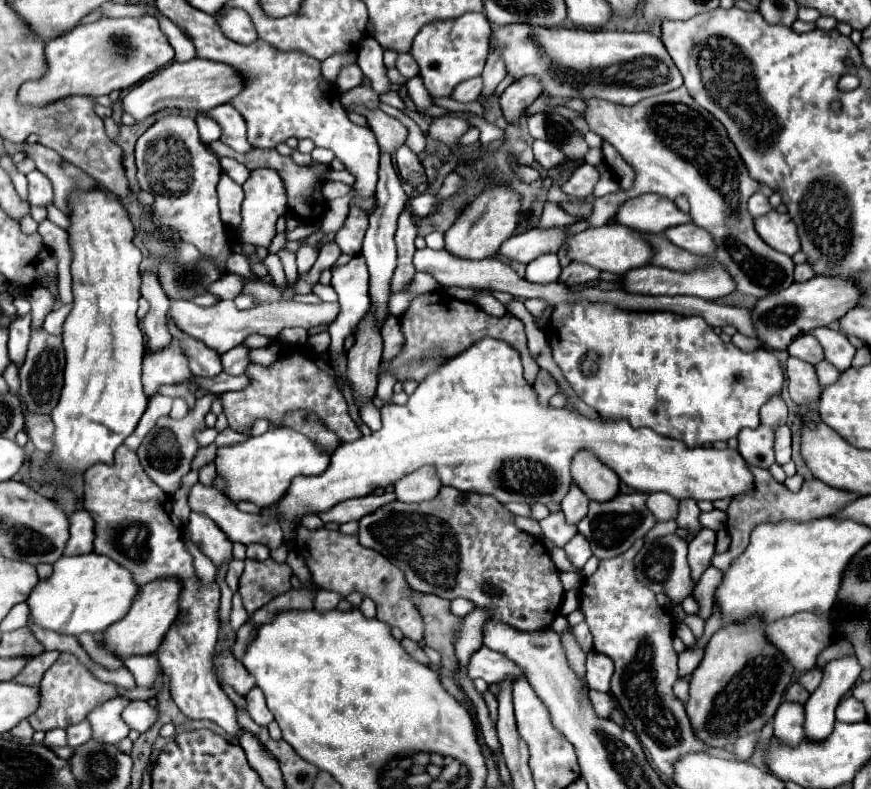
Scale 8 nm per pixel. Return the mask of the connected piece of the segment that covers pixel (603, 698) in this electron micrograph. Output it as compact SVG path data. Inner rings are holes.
M589 690L589 698L599 718L611 718L611 712L615 710L615 702L611 694L597 694L597 690Z

